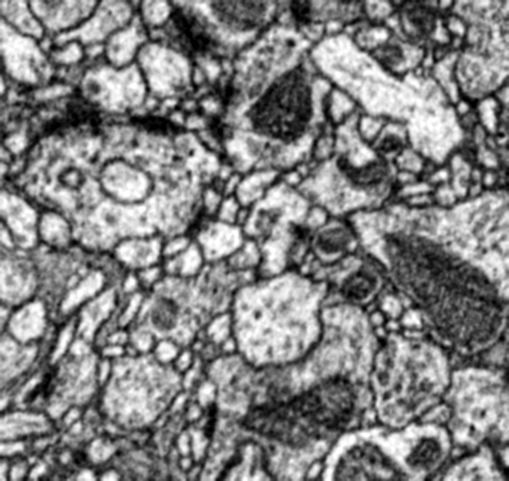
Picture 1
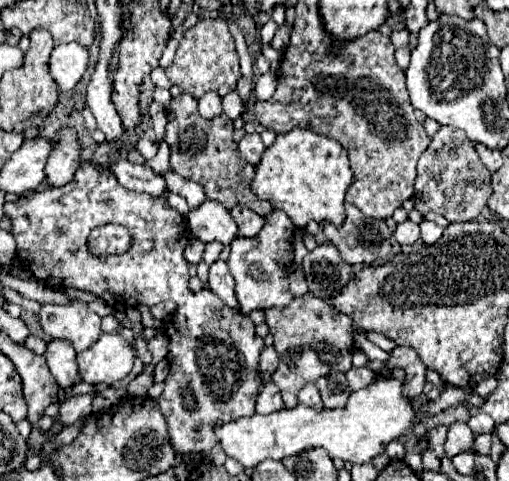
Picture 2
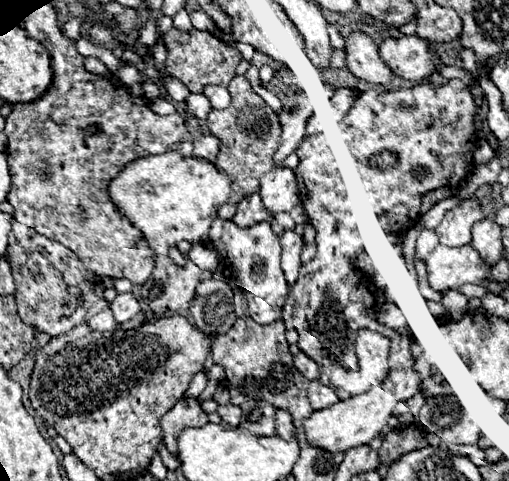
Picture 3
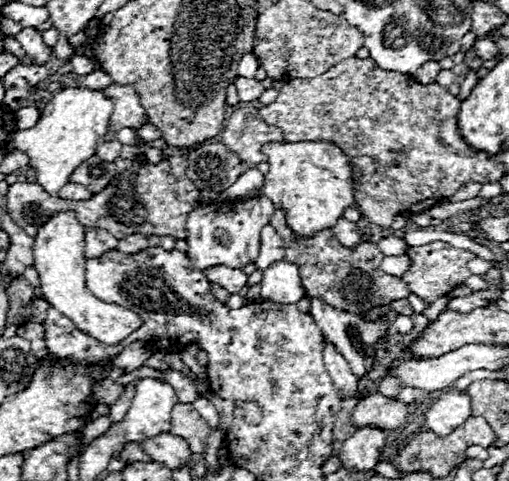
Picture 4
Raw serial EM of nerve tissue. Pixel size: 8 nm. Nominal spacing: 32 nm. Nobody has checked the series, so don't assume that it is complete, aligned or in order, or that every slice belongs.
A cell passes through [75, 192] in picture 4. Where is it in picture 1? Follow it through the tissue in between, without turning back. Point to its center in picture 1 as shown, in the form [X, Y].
[369, 128]

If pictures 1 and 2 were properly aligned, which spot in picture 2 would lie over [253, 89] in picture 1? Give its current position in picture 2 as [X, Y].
[187, 377]

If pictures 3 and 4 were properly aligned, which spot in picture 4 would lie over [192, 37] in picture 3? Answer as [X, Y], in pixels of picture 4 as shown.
[460, 270]

